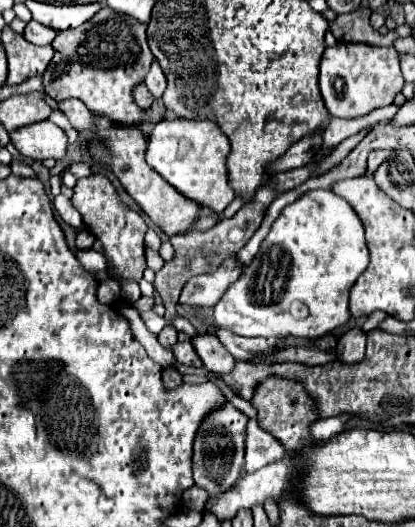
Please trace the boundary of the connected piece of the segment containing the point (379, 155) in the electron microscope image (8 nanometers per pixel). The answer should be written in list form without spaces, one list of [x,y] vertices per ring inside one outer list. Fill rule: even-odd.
[[[373,149],[373,151],[369,153],[369,157],[367,157],[367,175],[373,175],[375,167],[381,165],[381,161],[385,161],[385,157],[387,157],[387,151]]]

